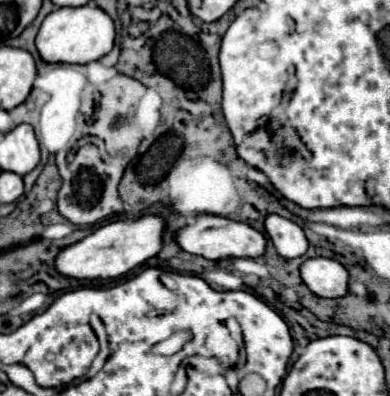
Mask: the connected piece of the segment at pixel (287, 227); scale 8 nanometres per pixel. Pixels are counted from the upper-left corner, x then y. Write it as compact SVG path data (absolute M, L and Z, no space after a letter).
M269 214L265 218L265 230L279 256L297 258L307 252L307 238L303 234L303 228L293 220L287 220L279 214Z

